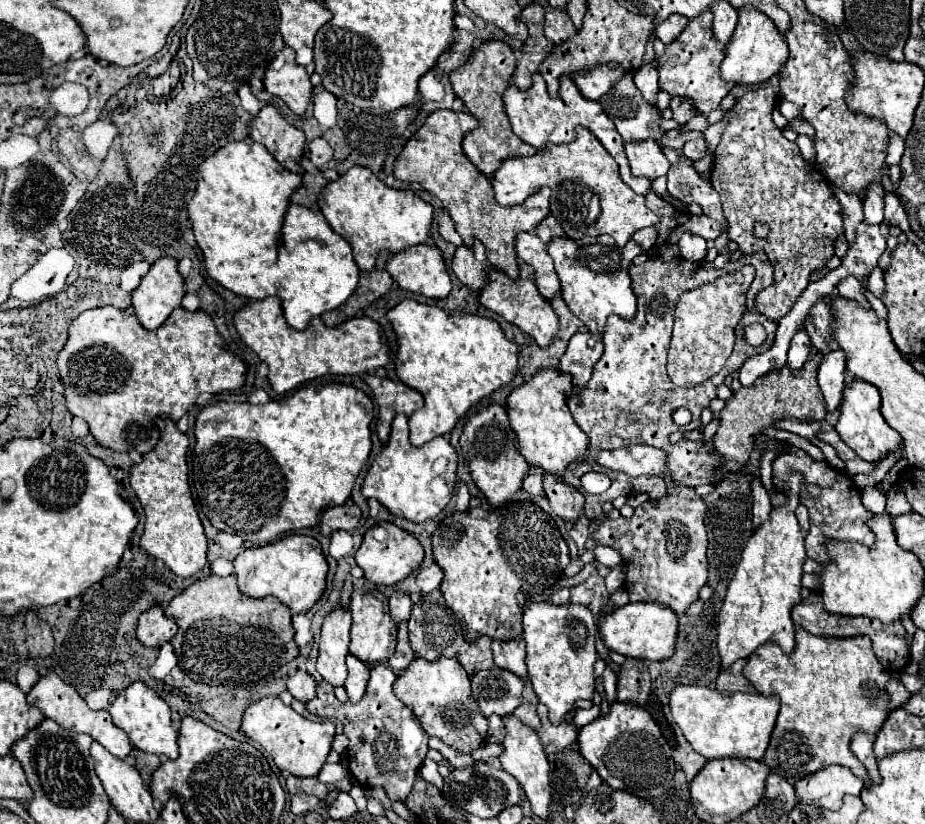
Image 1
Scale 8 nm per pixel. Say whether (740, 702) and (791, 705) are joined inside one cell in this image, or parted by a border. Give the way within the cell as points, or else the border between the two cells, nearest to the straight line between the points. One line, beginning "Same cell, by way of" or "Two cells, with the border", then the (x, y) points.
Two cells, with the border (757, 694), (765, 696), (774, 694), (781, 701), (776, 726), (772, 731), (763, 760)

